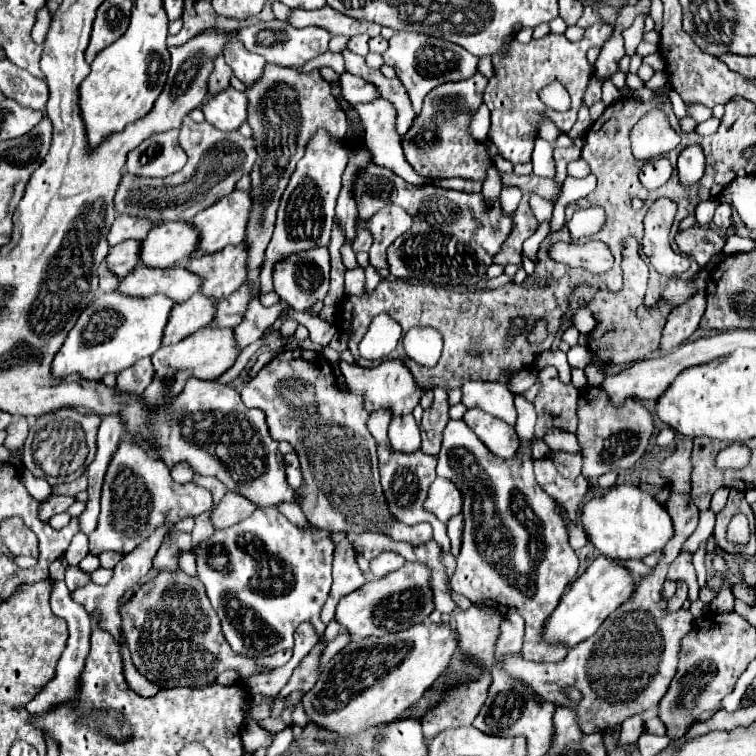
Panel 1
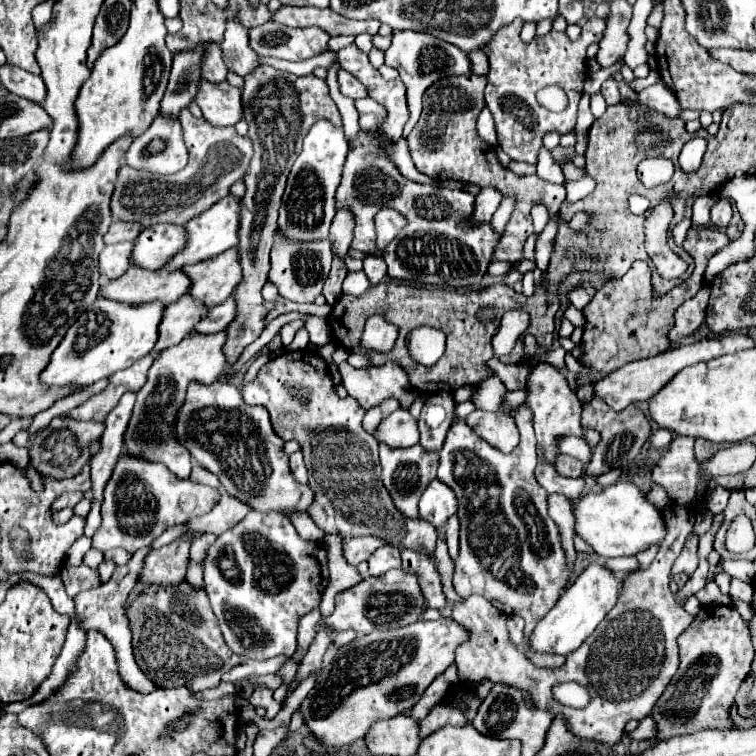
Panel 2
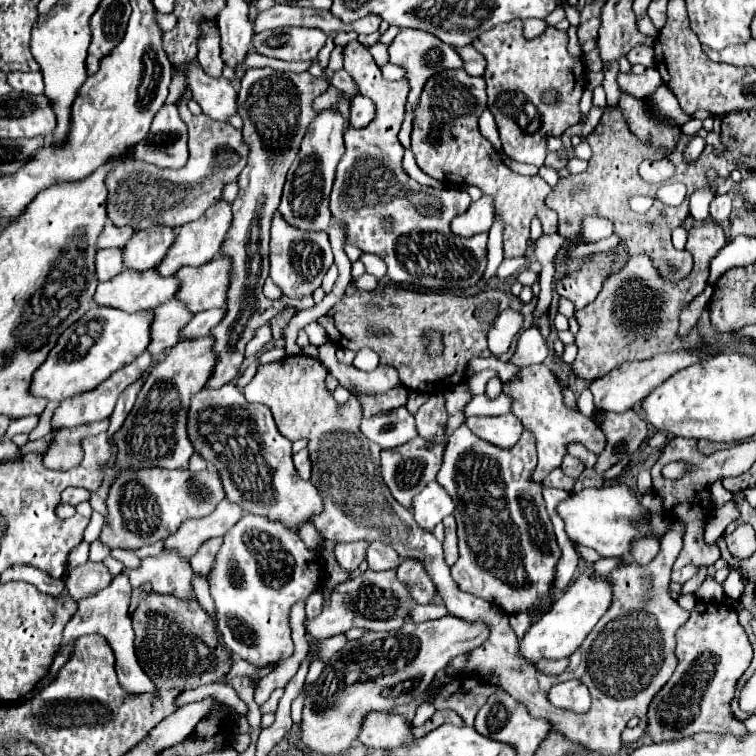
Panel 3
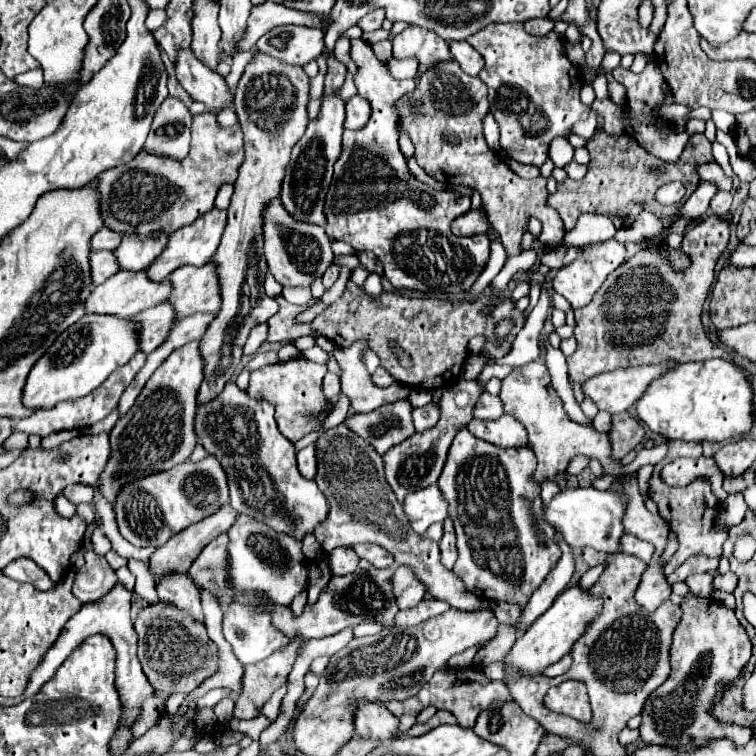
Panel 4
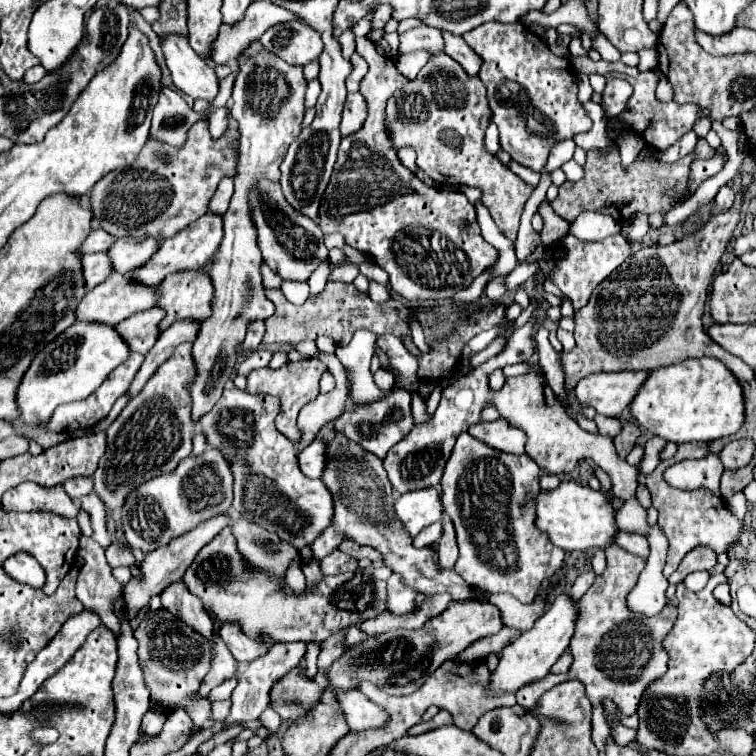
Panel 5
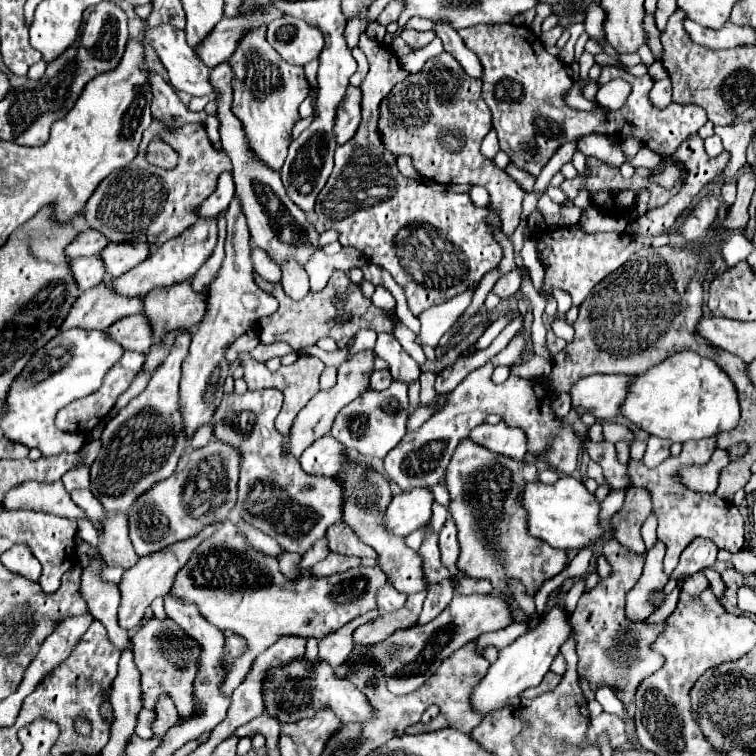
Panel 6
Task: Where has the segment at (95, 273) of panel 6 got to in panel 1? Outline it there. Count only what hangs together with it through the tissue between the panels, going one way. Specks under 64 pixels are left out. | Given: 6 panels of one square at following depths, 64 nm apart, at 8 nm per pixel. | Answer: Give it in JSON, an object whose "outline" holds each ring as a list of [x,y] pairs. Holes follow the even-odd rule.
{"outline":[[[126,240],[120,242],[118,246],[114,246],[110,250],[110,254],[106,256],[108,268],[114,270],[114,274],[118,274],[120,278],[124,278],[126,274],[130,274],[136,264],[140,262],[140,240]]]}

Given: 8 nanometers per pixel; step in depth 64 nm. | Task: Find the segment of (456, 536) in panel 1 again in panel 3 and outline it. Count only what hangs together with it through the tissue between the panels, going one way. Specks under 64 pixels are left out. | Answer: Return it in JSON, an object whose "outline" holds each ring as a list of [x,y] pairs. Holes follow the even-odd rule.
{"outline":[[[448,516],[444,522],[446,528],[446,538],[444,538],[444,558],[446,564],[452,566],[458,560],[458,538],[456,538],[456,520],[454,516]]]}

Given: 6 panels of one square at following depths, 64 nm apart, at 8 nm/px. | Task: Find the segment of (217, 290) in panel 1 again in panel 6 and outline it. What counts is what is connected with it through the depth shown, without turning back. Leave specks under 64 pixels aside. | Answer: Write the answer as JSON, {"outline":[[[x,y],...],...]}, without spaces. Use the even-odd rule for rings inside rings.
{"outline":[[[192,280],[150,290],[144,296],[144,314],[152,318],[152,332],[158,342],[168,330],[194,328],[202,322],[206,316],[206,290],[196,292]]]}

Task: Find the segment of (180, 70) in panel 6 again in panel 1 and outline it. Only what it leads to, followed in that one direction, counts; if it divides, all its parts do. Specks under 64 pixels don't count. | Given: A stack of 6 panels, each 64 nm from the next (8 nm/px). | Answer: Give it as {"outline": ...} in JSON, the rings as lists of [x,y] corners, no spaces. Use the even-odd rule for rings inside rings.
{"outline":[[[230,86],[230,90],[206,98],[202,112],[212,126],[222,132],[232,132],[248,120],[248,98],[244,92],[238,92]]]}

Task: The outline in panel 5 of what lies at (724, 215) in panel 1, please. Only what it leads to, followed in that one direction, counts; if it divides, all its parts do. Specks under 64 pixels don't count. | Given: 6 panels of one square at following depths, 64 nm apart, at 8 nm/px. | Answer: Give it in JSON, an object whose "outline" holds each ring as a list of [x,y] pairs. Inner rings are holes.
{"outline":[[[722,186],[720,192],[714,198],[714,204],[718,210],[730,210],[730,206],[734,204],[734,192],[730,186]]]}

